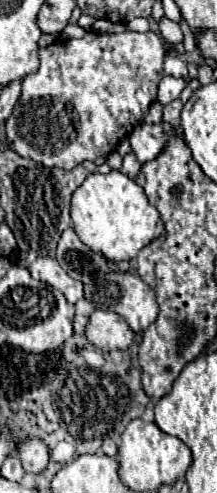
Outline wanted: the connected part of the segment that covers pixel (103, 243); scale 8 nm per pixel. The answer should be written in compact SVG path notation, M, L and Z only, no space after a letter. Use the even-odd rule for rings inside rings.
M120 171L106 175L92 173L72 195L74 231L92 251L102 253L110 261L132 261L156 237L164 233L158 209L148 203L144 189Z

